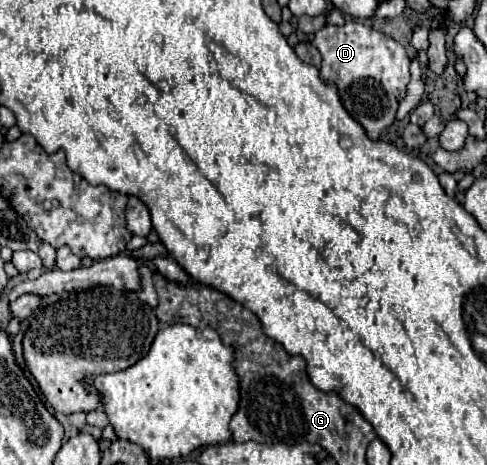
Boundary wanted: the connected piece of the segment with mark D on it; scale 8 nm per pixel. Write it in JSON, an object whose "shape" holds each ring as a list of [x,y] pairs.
{"shape":[[[360,22],[324,26],[314,34],[312,44],[322,54],[322,80],[336,86],[348,114],[366,130],[370,140],[378,140],[396,120],[398,90],[406,90],[410,82],[410,58],[406,48],[394,38]]]}

